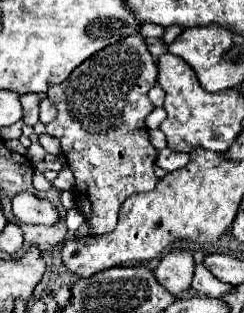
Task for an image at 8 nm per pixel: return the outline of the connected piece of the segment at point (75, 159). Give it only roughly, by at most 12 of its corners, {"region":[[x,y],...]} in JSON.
{"region":[[140,34],[46,98],[90,234],[154,190],[144,124],[156,62]]}

